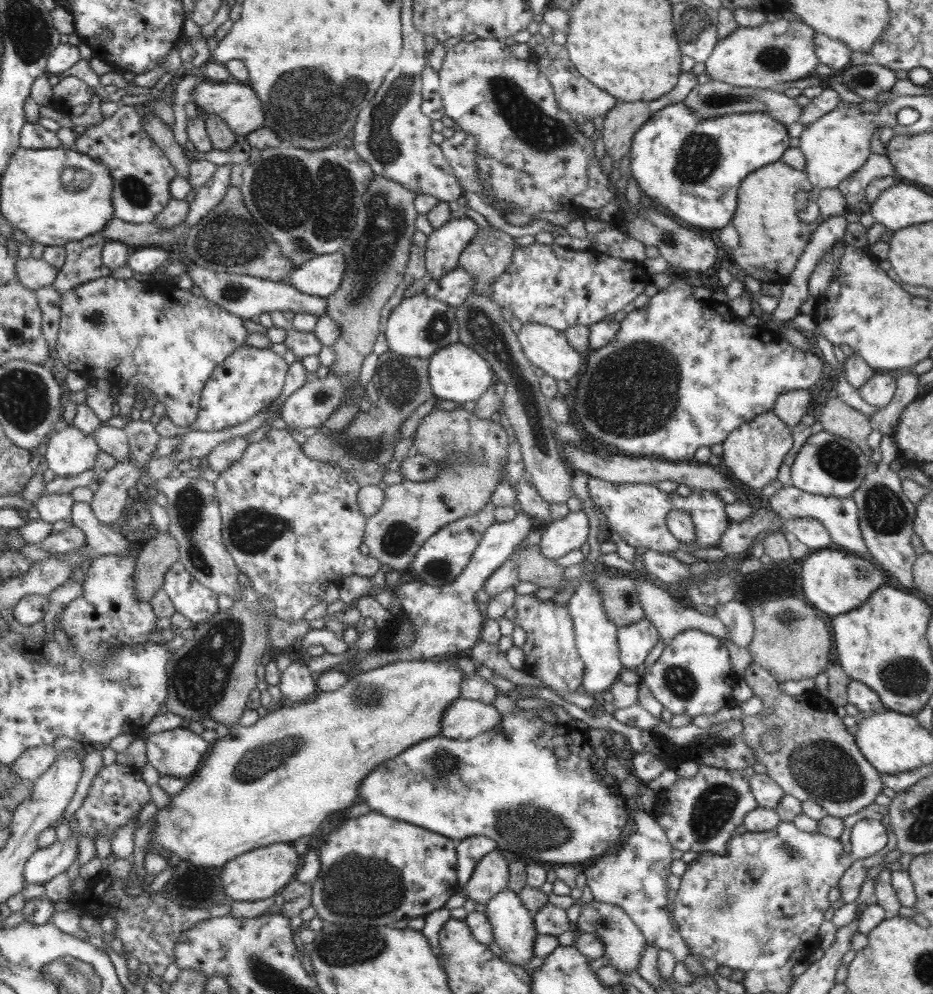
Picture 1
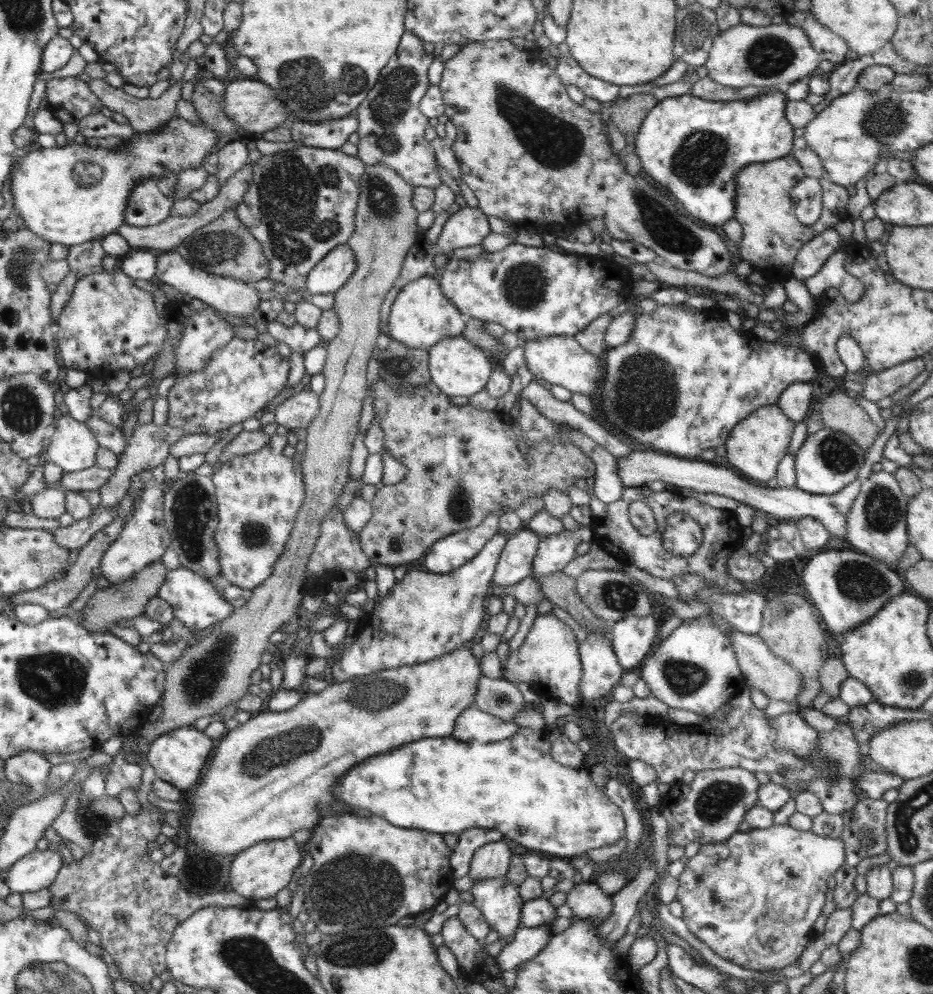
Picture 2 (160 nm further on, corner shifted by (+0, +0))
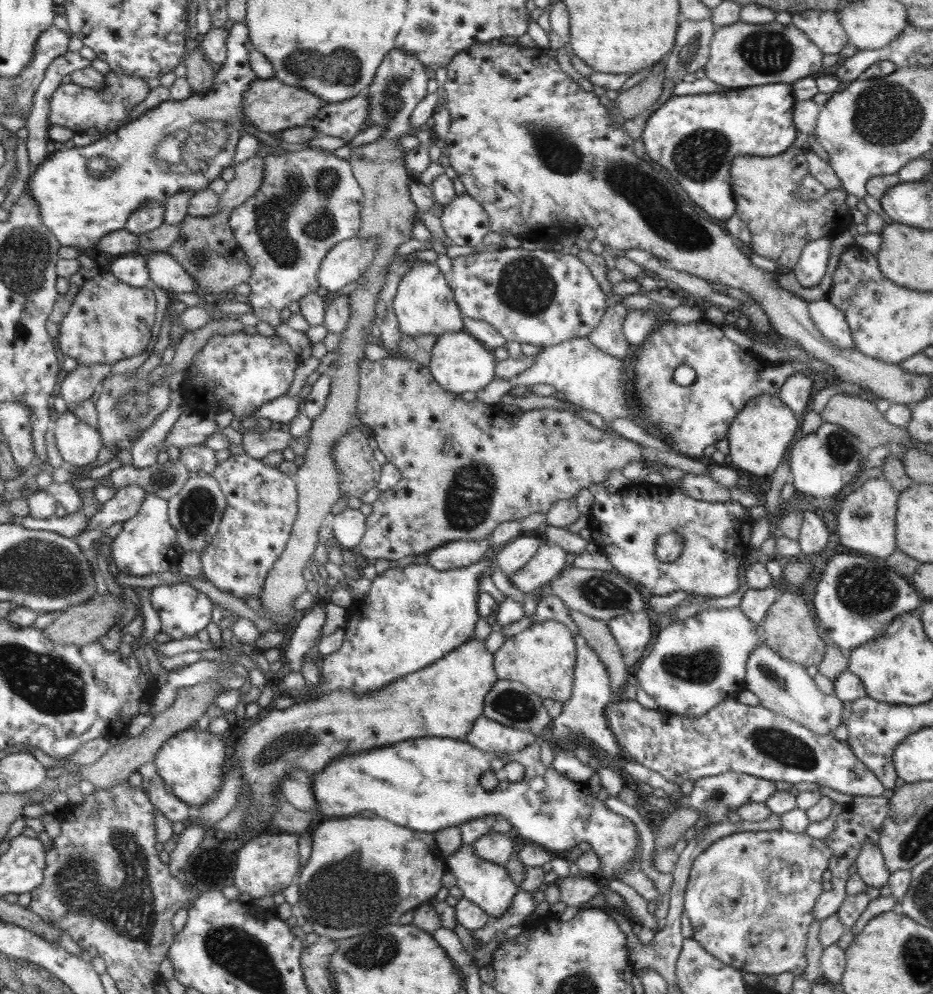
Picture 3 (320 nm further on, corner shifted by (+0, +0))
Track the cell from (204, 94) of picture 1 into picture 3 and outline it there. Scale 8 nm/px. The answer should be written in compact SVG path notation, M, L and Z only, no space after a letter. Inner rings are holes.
M274 77L266 80L257 78L243 94L243 115L258 130L277 133L287 128L304 126L318 114L322 104L318 96L308 89L290 87Z

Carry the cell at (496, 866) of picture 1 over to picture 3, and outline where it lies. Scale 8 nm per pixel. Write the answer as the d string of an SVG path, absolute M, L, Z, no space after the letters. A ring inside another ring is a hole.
M496 832L480 836L480 839L472 844L472 850L478 858L502 867L515 853L513 840L506 834L496 834Z

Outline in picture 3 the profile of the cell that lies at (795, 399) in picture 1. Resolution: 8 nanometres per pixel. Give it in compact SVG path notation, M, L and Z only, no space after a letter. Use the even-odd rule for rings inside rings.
M796 371L794 375L784 382L784 386L778 392L783 404L786 404L786 407L790 408L794 416L800 420L806 414L807 404L812 402L810 400L812 386L813 381L809 377L800 371Z

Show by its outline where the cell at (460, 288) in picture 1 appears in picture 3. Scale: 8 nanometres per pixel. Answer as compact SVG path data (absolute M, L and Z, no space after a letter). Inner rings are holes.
M526 244L517 248L504 247L494 251L484 250L476 254L461 255L452 261L452 272L448 280L461 313L468 318L491 324L506 342L525 342L542 348L588 337L608 308L608 296L600 289L590 269L568 251L547 250L535 244Z

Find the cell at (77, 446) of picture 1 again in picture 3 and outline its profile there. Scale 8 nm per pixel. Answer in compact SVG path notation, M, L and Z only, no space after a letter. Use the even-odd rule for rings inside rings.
M73 413L61 414L53 432L57 449L66 464L88 466L98 458L103 445L99 431Z

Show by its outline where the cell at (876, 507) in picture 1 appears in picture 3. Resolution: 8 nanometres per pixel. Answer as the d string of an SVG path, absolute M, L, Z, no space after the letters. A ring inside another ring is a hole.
M872 478L860 488L853 490L853 492L846 492L840 499L840 510L838 510L838 536L840 537L840 544L848 551L855 554L872 554L878 558L889 560L891 554L897 549L895 539L895 518L897 511L897 495L892 492L892 485L886 479Z

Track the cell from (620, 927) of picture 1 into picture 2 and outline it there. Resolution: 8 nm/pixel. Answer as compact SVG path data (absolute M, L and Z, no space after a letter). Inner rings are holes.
M592 881L575 885L567 895L565 905L575 914L575 919L598 924L605 921L614 909L611 897L606 896Z

